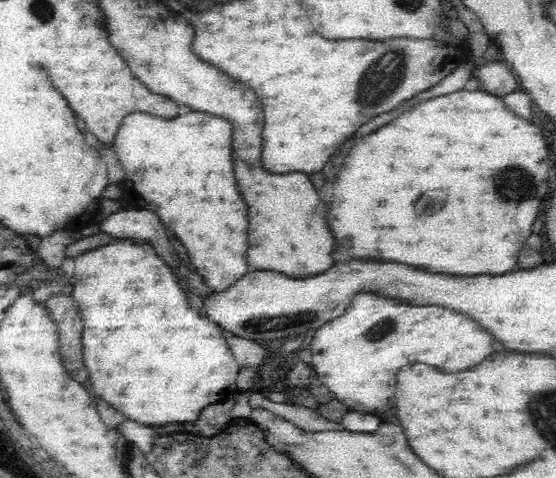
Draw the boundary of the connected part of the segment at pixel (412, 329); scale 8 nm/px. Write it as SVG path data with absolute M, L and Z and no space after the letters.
M359 293L352 300L351 307L345 310L345 315L329 321L319 331L313 331L313 341L308 341L312 351L311 365L315 368L317 379L335 393L349 412L362 414L383 415L395 407L393 399L393 377L399 367L409 363L427 363L439 367L447 373L459 373L471 369L485 361L491 355L493 337L479 327L473 319L463 317L459 313L441 313L439 307L413 307L413 305L399 305L389 297L377 297L374 293Z

